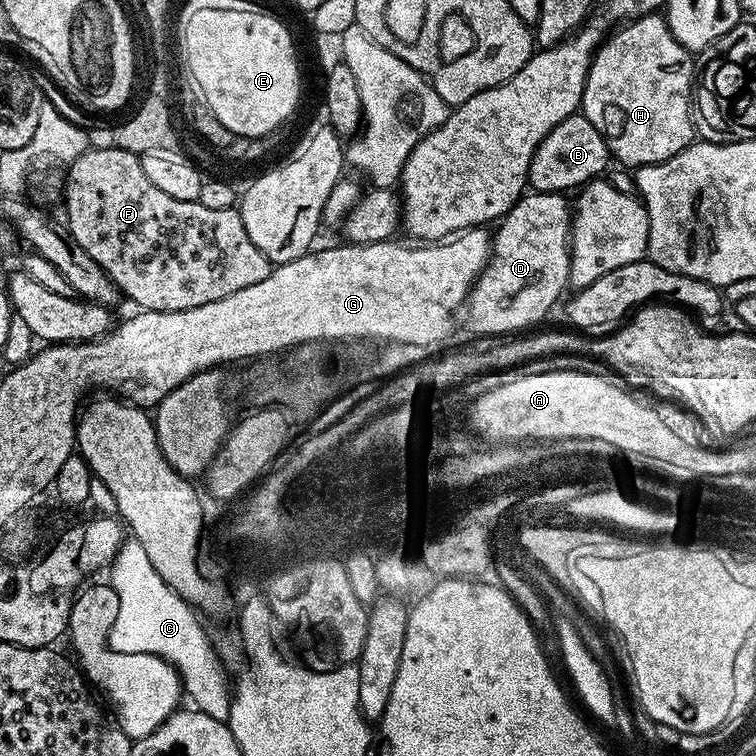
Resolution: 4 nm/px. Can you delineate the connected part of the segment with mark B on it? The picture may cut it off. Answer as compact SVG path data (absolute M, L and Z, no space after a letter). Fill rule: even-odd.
M567 116L536 148L534 158L530 162L528 171L528 183L534 192L559 192L571 193L579 190L590 180L603 177L610 164L608 143L598 134L594 122L590 122L583 116ZM605 167L605 168L604 168Z

